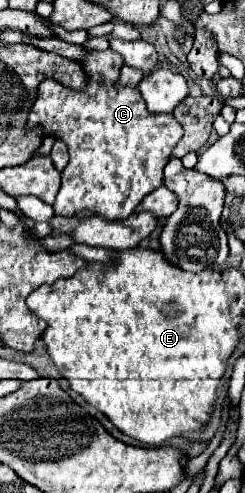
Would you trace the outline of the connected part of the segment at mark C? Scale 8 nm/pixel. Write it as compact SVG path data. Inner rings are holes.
M86 49L80 63L88 77L86 89L74 91L60 85L58 81L42 81L38 85L38 97L34 101L34 107L28 113L26 127L40 127L44 135L62 139L68 145L70 163L62 171L62 187L52 205L56 215L73 216L76 211L92 209L96 215L110 221L124 219L132 215L132 211L144 195L152 193L162 185L162 169L170 159L170 153L176 147L176 143L182 139L182 127L172 113L148 113L138 89L116 85L116 81L120 79L120 67L124 65L124 59L118 57L118 53L114 53L112 49Z

